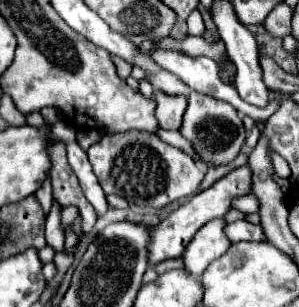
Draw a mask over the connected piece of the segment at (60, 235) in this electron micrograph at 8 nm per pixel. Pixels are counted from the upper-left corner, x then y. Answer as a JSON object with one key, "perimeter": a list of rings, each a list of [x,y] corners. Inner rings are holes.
{"perimeter":[[[54,202],[52,210],[50,210],[48,218],[46,218],[46,234],[44,234],[46,244],[50,248],[54,248],[54,252],[62,252],[64,234],[66,234],[66,230],[60,226],[60,206],[58,206],[58,202]]]}

